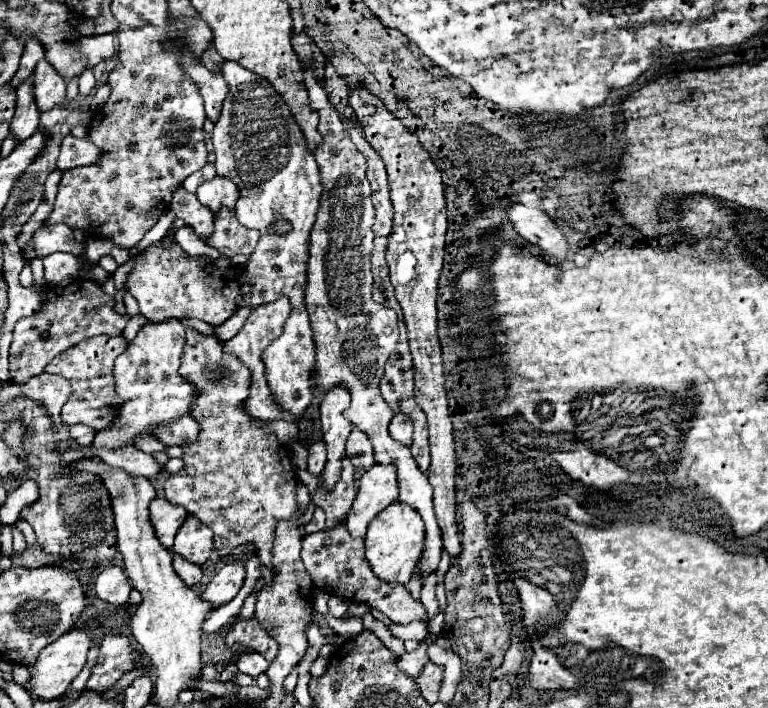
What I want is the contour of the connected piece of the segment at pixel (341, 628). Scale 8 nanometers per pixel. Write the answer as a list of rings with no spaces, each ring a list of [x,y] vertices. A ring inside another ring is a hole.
[[[351,618],[351,620],[333,620],[331,626],[339,636],[343,636],[347,640],[347,636],[357,636],[363,630],[363,622],[361,618]]]

